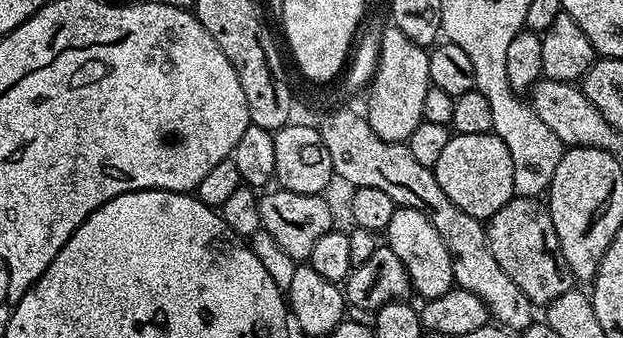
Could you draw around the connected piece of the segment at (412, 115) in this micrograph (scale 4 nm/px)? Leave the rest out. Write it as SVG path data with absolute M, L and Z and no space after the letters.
M385 27L382 31L381 50L377 70L367 86L369 98L363 114L379 139L408 142L411 131L423 120L423 98L429 90L429 55L426 46L415 43L403 31Z

